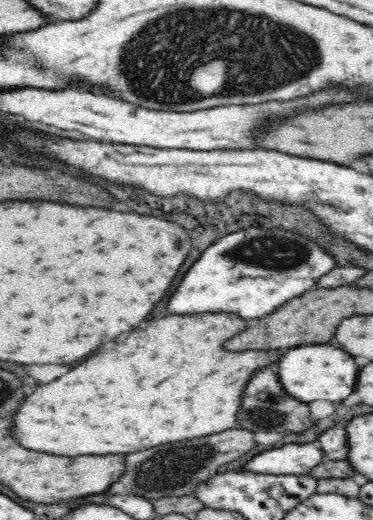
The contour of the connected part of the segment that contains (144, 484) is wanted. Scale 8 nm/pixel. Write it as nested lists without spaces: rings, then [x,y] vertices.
[[[240,427],[208,435],[192,441],[180,441],[172,445],[160,445],[154,449],[146,449],[140,453],[132,453],[126,457],[126,469],[120,475],[120,483],[125,487],[125,493],[140,496],[147,500],[155,500],[166,496],[190,494],[200,481],[218,474],[218,467],[230,463],[252,449],[253,433]]]

